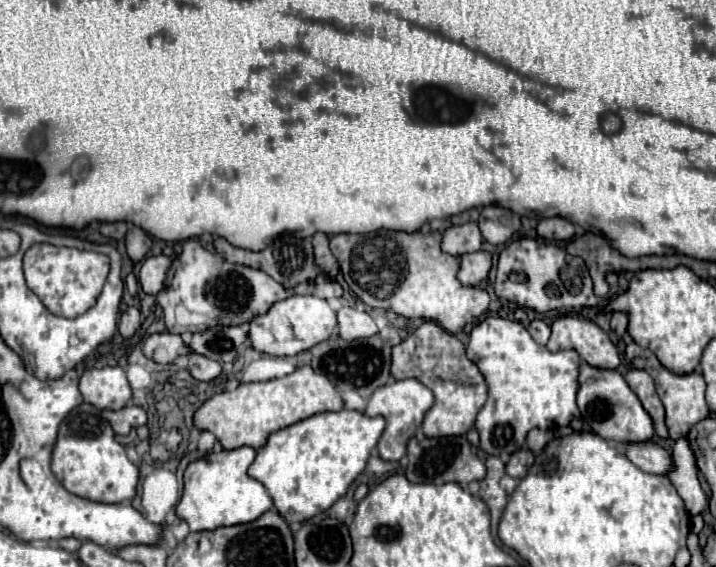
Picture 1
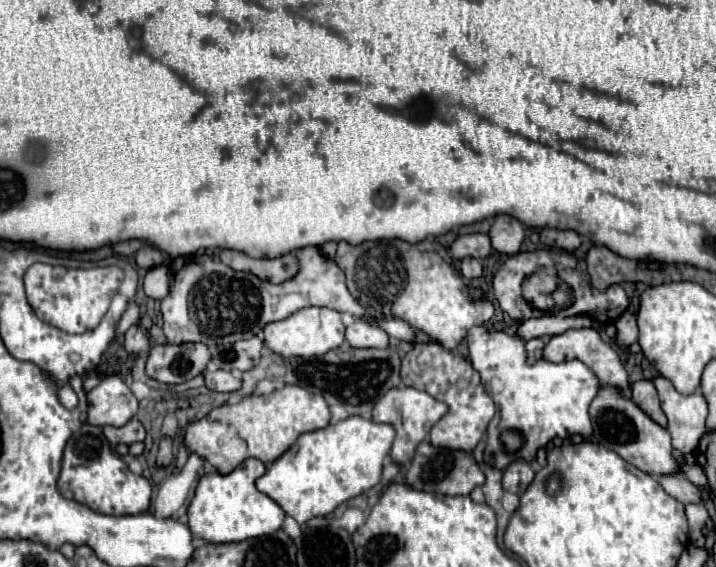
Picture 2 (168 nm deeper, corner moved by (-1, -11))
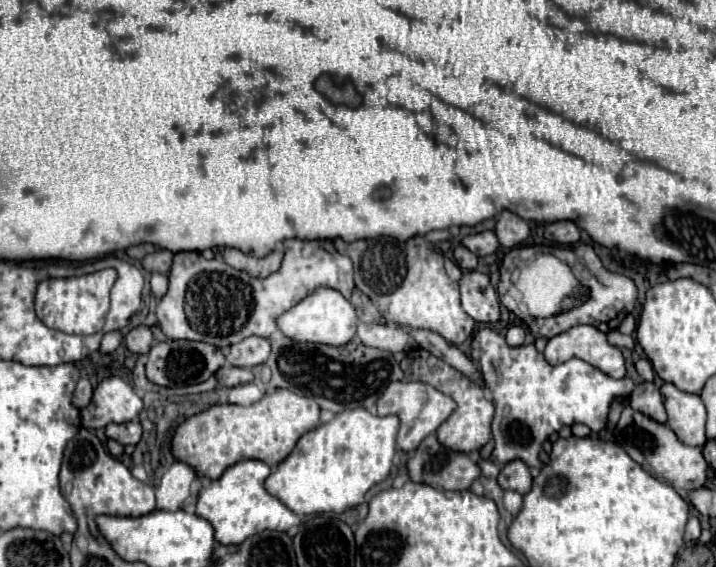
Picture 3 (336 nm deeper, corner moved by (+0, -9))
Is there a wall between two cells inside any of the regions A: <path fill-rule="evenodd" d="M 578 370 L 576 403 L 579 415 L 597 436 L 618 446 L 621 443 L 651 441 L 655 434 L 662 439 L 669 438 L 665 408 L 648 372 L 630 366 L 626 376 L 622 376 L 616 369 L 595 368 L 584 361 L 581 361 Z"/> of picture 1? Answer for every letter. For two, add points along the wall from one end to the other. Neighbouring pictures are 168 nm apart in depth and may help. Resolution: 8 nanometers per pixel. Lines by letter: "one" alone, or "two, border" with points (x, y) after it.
A: two, border (623, 376), (652, 421), (655, 433)

